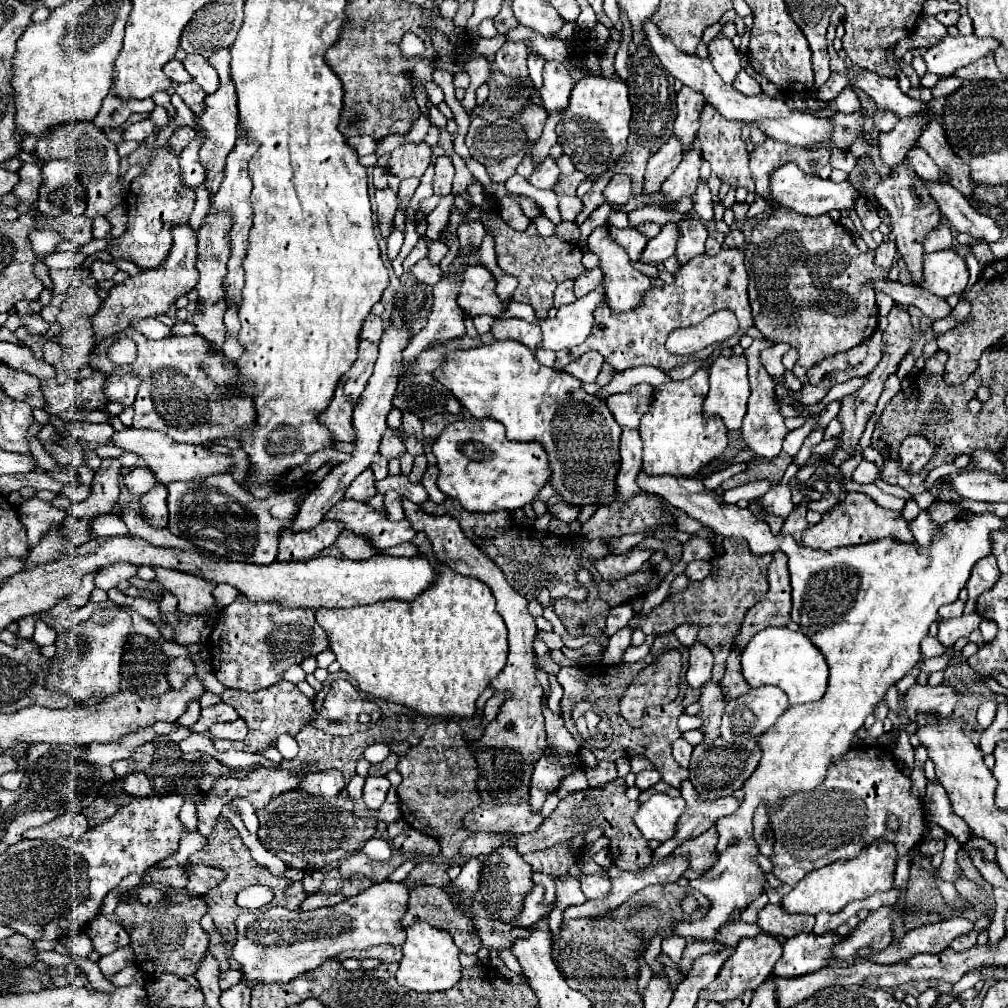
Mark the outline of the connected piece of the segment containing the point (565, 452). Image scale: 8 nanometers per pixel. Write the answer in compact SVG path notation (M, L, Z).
M496 341L492 345L486 345L486 347L480 347L480 349L468 349L468 351L456 351L456 353L450 353L446 357L446 365L442 369L438 369L434 373L434 377L444 385L448 387L456 397L458 401L470 411L472 417L476 419L494 419L494 421L500 421L504 427L506 427L506 437L514 443L520 443L520 441L536 441L544 447L544 451L548 453L548 461L550 461L550 485L556 489L556 495L564 501L564 503L570 503L570 505L576 505L576 507L584 507L584 505L608 505L616 499L616 477L618 477L618 469L620 469L620 435L622 435L622 427L616 423L614 415L610 413L608 405L604 399L596 397L596 395L590 395L582 389L582 381L578 381L576 377L572 377L570 373L564 373L564 371L556 371L556 369L550 369L550 367L544 367L536 361L534 357L534 351L526 349L526 345L522 343L516 343L516 341Z

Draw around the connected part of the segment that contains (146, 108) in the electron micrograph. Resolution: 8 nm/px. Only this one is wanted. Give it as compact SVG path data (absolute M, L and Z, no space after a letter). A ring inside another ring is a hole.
M112 93L106 95L98 115L94 117L94 123L98 127L122 127L126 123L126 119L132 115L132 113L150 113L154 111L154 103L152 99L134 99L134 101L118 101Z

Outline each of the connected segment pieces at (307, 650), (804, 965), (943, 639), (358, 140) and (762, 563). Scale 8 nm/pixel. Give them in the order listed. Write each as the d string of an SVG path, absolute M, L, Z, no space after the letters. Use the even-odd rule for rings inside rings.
M238 595L232 605L220 611L210 633L212 669L220 683L230 689L258 691L282 681L286 667L300 663L304 657L318 655L326 649L326 633L314 619L312 609L286 607L276 601L250 601Z
M798 933L784 943L784 955L774 967L774 973L784 979L800 977L818 971L826 965L826 949L838 941L836 933Z
M968 613L958 619L940 621L938 623L938 639L944 647L950 647L950 645L954 645L956 639L968 637L980 625L980 621L982 621L982 617L978 617L978 613Z
M356 135L356 137L350 137L350 145L358 151L358 155L370 155L376 151L376 141L372 135Z
M724 539L722 545L726 553L712 559L712 573L706 579L690 581L684 591L670 593L658 607L650 611L650 615L634 615L628 623L630 629L642 629L646 635L662 635L674 631L682 623L700 625L698 641L704 643L714 655L712 679L716 681L720 681L724 675L726 659L730 655L730 641L734 641L734 633L738 633L742 617L754 603L764 597L764 593L768 593L768 565L774 559L772 555L754 557L750 549L746 549L744 541Z

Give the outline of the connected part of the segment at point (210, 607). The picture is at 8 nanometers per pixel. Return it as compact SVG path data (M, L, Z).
M154 565L156 581L168 589L178 599L178 611L186 615L202 615L202 613L214 613L216 603L212 597L214 583L206 581L200 575L194 573L182 573L178 569L166 569L160 565Z

